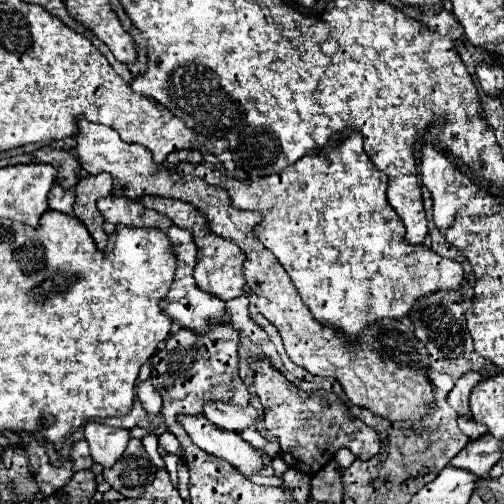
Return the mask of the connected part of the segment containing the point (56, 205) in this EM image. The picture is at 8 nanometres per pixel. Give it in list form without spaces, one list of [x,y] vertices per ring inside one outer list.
[[[55,184],[49,192],[49,208],[63,212],[63,214],[73,214],[73,202],[75,194],[71,190],[63,190],[59,184]]]

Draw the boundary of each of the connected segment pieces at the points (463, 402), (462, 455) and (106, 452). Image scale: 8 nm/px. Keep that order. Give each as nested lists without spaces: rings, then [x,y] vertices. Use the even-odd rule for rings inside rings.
[[[469,372],[467,376],[461,376],[455,384],[455,388],[449,392],[447,400],[449,404],[453,406],[453,410],[459,414],[459,416],[467,416],[471,418],[471,412],[469,412],[469,396],[475,388],[475,384],[481,382],[481,374],[479,372]]]
[[[491,434],[483,436],[483,440],[469,442],[453,460],[451,466],[459,470],[467,470],[475,476],[487,476],[489,470],[501,458],[501,440],[495,440]]]
[[[99,422],[85,424],[85,440],[89,442],[91,456],[97,464],[113,468],[113,464],[123,456],[131,434],[125,428],[109,428]]]

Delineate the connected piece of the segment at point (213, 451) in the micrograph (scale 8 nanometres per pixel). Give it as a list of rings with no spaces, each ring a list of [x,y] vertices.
[[[179,416],[179,422],[201,450],[229,462],[243,476],[259,474],[273,462],[269,454],[259,452],[235,432],[215,428],[205,416]]]

